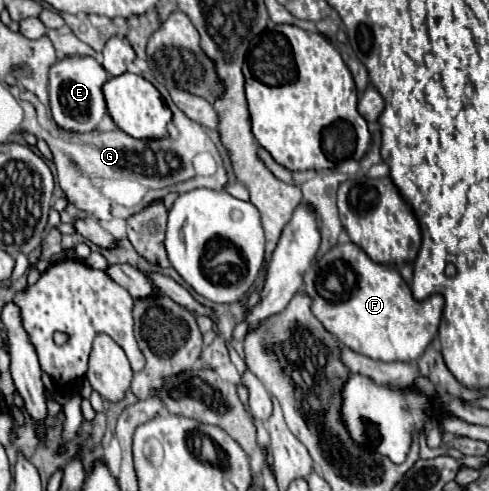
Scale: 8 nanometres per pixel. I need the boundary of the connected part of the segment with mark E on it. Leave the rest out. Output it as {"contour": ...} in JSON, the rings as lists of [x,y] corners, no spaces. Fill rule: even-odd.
{"contour":[[[66,57],[50,67],[50,109],[58,127],[72,133],[90,133],[100,129],[102,117],[108,113],[102,87],[112,79],[106,69],[92,57]]]}

